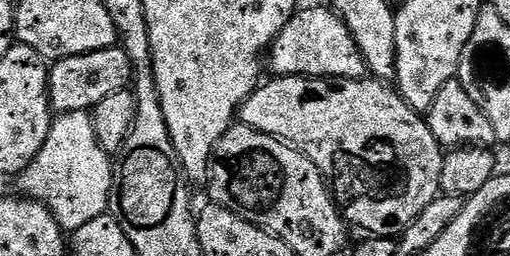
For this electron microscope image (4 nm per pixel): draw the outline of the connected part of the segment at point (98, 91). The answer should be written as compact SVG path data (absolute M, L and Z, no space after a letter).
M119 47L68 57L56 62L49 70L49 104L57 115L71 111L89 113L99 103L103 103L107 95L129 89L133 74L131 59L127 59Z

